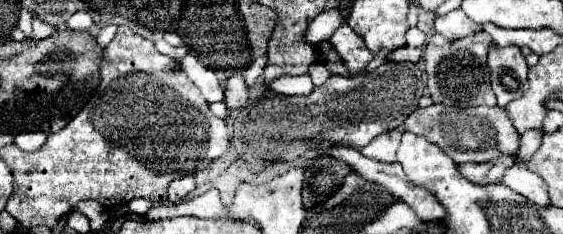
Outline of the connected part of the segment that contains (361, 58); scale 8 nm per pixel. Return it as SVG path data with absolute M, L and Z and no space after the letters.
M348 26L336 28L328 42L340 54L340 60L346 64L350 76L360 74L372 60L372 54L368 54L362 40L358 40L358 34L354 34Z

